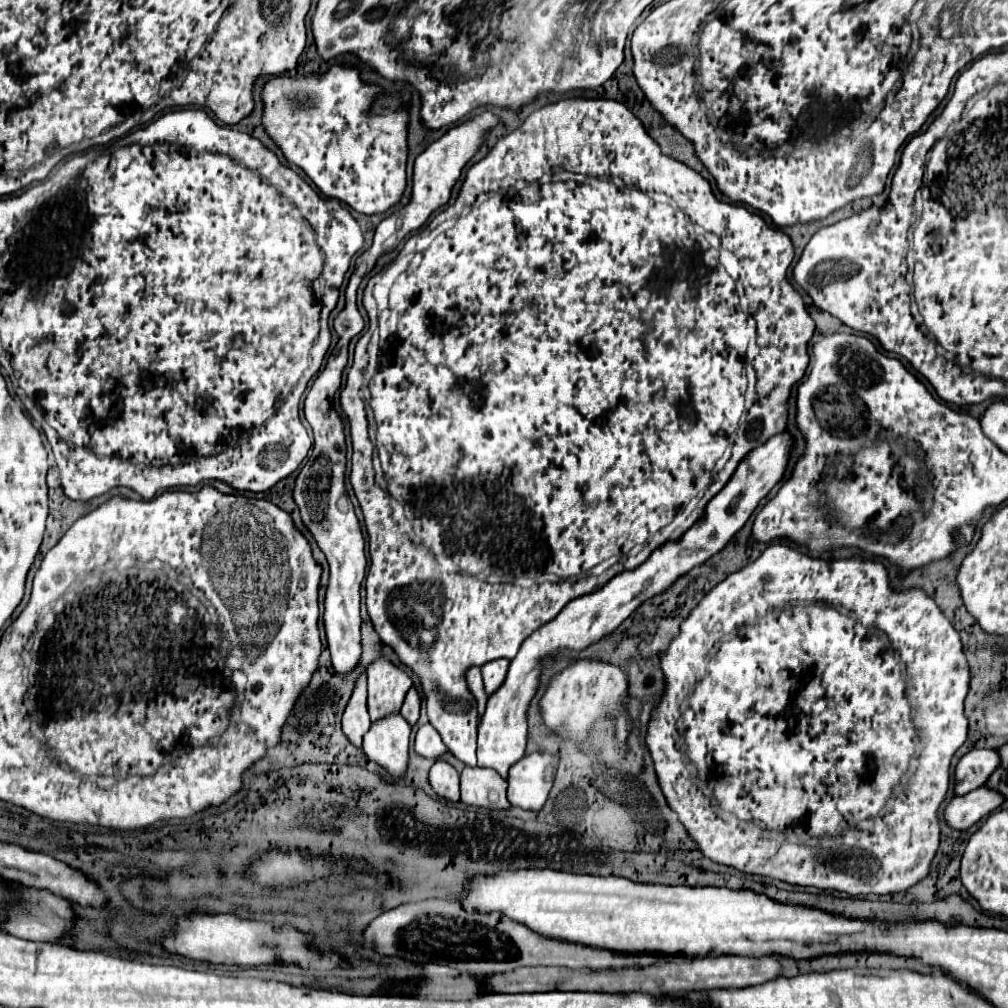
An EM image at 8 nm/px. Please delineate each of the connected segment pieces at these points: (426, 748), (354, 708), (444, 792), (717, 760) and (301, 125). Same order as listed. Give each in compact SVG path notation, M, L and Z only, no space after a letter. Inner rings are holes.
M429 723L419 727L417 737L415 737L415 751L417 755L425 759L433 759L433 761L443 759L443 755L449 753L445 743L441 741L441 735L437 735L437 731Z
M361 675L357 679L351 701L347 703L347 709L343 713L343 733L355 747L361 747L361 739L365 731L369 731L369 727L371 721L367 713L367 677Z
M437 761L433 767L431 767L431 773L429 773L429 783L433 787L433 791L451 801L451 803L457 803L459 801L459 773L445 761Z
M769 545L769 547L761 553L761 557L759 557L757 561L749 563L747 567L743 567L743 569L737 571L737 573L731 573L725 581L721 581L717 587L713 587L713 589L703 597L703 601L691 611L689 619L683 621L681 633L673 639L671 647L667 649L667 653L661 655L661 669L663 669L663 673L665 673L667 689L665 689L665 695L663 695L661 705L653 711L653 719L651 719L649 731L647 731L647 745L649 745L651 757L653 757L653 761L655 761L655 771L657 771L657 777L659 777L661 789L663 789L663 793L665 793L665 797L667 797L669 807L677 813L679 821L685 825L685 829L689 831L689 835L697 841L697 845L699 845L699 849L703 851L705 857L713 859L715 863L723 863L723 865L735 867L735 869L739 869L739 871L743 871L743 873L765 875L765 877L779 879L779 881L785 881L785 883L791 883L791 885L817 887L817 889L835 889L835 891L849 893L849 895L853 895L853 897L857 897L857 895L867 895L867 893L887 895L887 893L907 891L907 889L913 887L917 881L921 881L921 879L927 877L931 859L933 859L933 855L935 855L935 851L937 851L937 847L939 847L939 817L937 817L937 809L939 809L939 803L943 801L943 797L945 797L945 793L947 793L947 787L949 787L949 777L951 777L949 765L951 765L951 757L953 757L953 753L955 753L955 751L965 743L965 739L967 739L967 717L963 715L963 701L965 701L967 687L969 687L969 665L967 665L965 655L963 655L963 651L961 651L961 639L959 639L959 633L953 629L953 625L947 621L947 617L939 611L939 607L935 605L935 601L933 601L931 597L925 595L925 591L921 591L921 589L909 589L909 591L905 591L905 593L895 593L895 591L891 591L891 587L889 587L889 577L887 577L887 569L885 569L881 563L871 563L871 561L861 561L861 559L823 561L823 559L811 559L811 557L807 557L807 555L803 555L803 553L795 551L795 549L789 549L787 545ZM885 639L889 639L889 641L893 643L893 649L899 653L899 661L901 661L903 665L907 665L907 683L911 683L911 687L913 687L913 693L909 695L909 699L911 699L913 705L909 705L909 701L907 701L907 697L905 697L905 681L903 681L903 675L901 675L901 665L899 665L897 657L887 649L887 641L885 641ZM679 719L683 719L683 723L685 723L685 727L687 727L685 735L679 733L679 725L677 725ZM919 739L921 739L921 753L919 753L919 757L915 757L915 759L919 761L919 769L917 769L917 773L913 775L913 779L909 779L910 785L907 785L906 787L895 787L895 785L901 783L901 777L903 777L903 773L905 773L907 767L909 767L909 761L911 761L913 751L915 751L915 743L917 743ZM699 771L701 771L701 779L705 779L707 773L711 773L709 785L711 785L711 791L713 791L715 795L705 795L705 793L703 793L703 785L697 781L697 773L699 773ZM891 793L893 793L891 811L887 811L883 817L877 817L879 811L883 809L885 801L891 797ZM863 819L873 819L873 829L871 829L871 831L861 831L861 827L857 827L859 821L863 821ZM769 829L773 829L773 833L783 833L783 831L787 831L787 833L793 833L793 835L799 833L799 831L805 831L807 835L805 835L805 837L797 837L797 835L795 835L795 837L771 835ZM809 835L815 835L815 837L821 837L821 835L837 835L837 839L825 839L825 841L829 841L829 843L819 843L819 847L817 847L817 845L813 845L815 841L809 839Z
M335 65L325 75L307 75L301 79L271 79L261 95L265 103L263 125L281 147L287 161L301 167L325 197L339 199L351 209L365 215L385 213L401 199L407 183L407 113L385 109L385 113L367 119L365 111L369 109L377 93L379 89L365 87L361 83L357 69Z

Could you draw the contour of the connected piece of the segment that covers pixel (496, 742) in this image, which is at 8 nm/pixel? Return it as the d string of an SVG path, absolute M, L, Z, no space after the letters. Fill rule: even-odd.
M781 433L771 437L765 445L753 449L745 455L743 463L739 463L737 471L729 479L729 483L717 493L705 507L705 515L689 527L681 539L667 541L657 547L645 563L641 563L633 571L621 571L615 575L605 587L595 593L581 595L581 599L573 599L573 603L565 605L563 611L551 623L539 627L529 639L521 645L517 657L509 665L509 673L505 683L489 697L487 711L479 725L479 741L477 741L477 767L495 769L503 779L509 777L509 769L517 763L525 753L527 741L527 719L525 709L533 699L539 685L539 659L543 655L553 653L557 647L571 647L575 651L599 641L603 635L613 633L641 603L669 589L681 575L689 573L693 567L703 565L709 557L721 551L729 543L729 539L747 523L759 501L775 487L775 483L783 477L787 459L791 449L791 437Z

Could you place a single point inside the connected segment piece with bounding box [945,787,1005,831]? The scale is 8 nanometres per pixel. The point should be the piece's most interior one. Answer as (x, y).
(962, 812)

